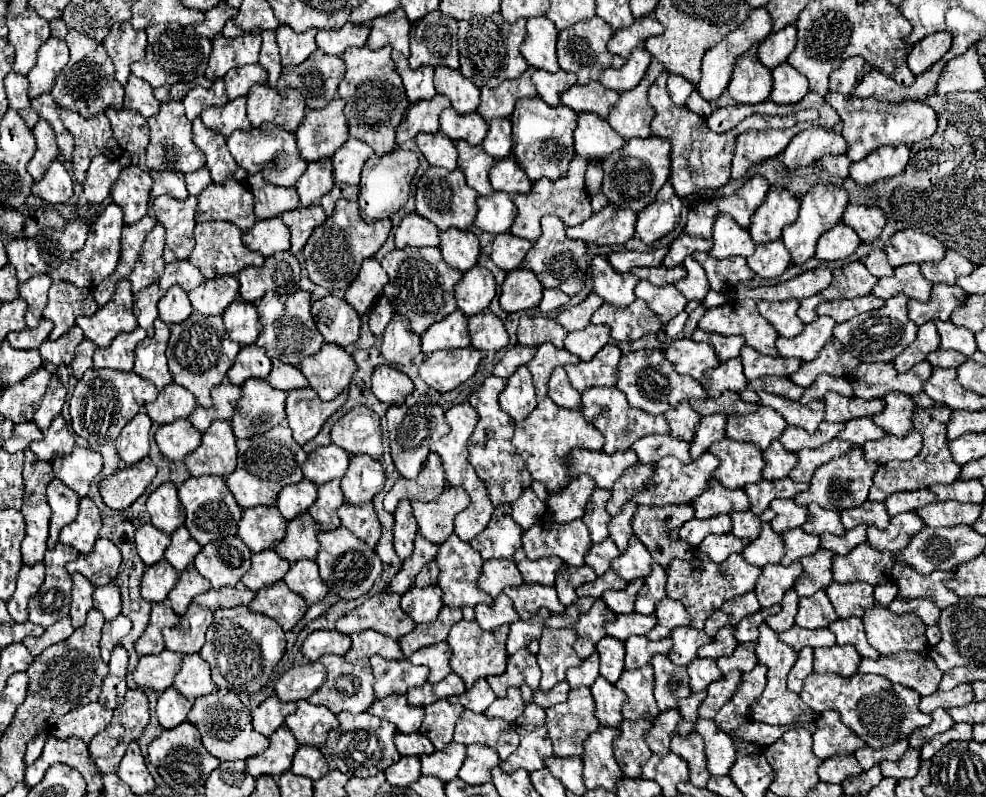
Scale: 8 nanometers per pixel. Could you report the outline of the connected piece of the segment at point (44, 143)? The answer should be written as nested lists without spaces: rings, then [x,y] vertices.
[[[39,118],[39,122],[35,124],[33,134],[35,134],[35,140],[37,140],[37,152],[29,160],[27,172],[33,176],[33,180],[41,180],[41,176],[49,168],[51,160],[59,156],[59,148],[55,144],[55,132],[53,132],[53,128],[43,118]]]

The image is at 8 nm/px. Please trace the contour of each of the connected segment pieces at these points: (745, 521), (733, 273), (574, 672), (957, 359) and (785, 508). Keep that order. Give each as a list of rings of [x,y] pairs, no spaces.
[[[751,510],[747,512],[731,512],[731,522],[733,522],[733,534],[737,538],[747,538],[747,540],[755,540],[761,532],[761,520],[759,516],[755,516]]]
[[[695,252],[693,258],[705,268],[709,284],[715,292],[723,292],[725,288],[731,288],[739,282],[747,282],[755,276],[753,270],[745,264],[745,258],[741,258],[741,256],[717,260],[717,258],[709,256],[707,252]]]
[[[593,652],[587,660],[583,660],[581,666],[569,668],[567,670],[567,682],[571,688],[581,688],[581,686],[591,686],[599,678],[599,656]]]
[[[937,348],[935,352],[931,352],[931,354],[927,356],[927,360],[929,360],[933,366],[939,366],[939,368],[959,368],[963,362],[969,360],[969,356],[965,356],[965,354],[961,354],[961,352]]]
[[[773,500],[773,504],[769,504],[769,508],[777,514],[771,520],[771,528],[779,534],[789,528],[799,528],[807,520],[807,508],[795,504],[793,500]]]

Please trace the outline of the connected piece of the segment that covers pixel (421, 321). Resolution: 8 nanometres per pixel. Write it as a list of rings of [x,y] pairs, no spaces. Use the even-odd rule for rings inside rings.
[[[403,248],[403,250],[393,250],[393,252],[389,252],[383,258],[381,266],[389,274],[389,282],[385,284],[383,292],[385,292],[387,300],[391,302],[393,310],[409,320],[409,328],[413,332],[423,334],[427,326],[431,326],[433,322],[437,322],[443,316],[447,316],[453,310],[457,310],[457,304],[455,304],[455,284],[461,280],[463,272],[447,266],[443,256],[441,256],[441,252],[439,252],[439,248]]]

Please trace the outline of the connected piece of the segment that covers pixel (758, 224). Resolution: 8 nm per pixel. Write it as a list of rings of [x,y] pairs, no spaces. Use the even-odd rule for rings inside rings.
[[[769,186],[769,192],[753,214],[751,238],[755,244],[765,244],[781,238],[781,230],[797,220],[799,200],[783,186]]]

